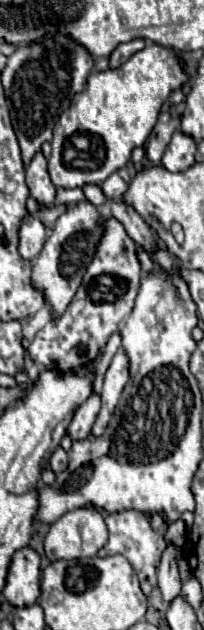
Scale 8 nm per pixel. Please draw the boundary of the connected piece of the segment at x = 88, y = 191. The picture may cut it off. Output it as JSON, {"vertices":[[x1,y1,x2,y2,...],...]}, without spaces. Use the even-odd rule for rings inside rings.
{"vertices":[[91,184,89,188,83,188,83,192,85,192,85,198,87,198,91,204,95,204,95,206,101,206,101,204,105,202,105,196,103,196,101,188,95,186,95,184]]}

